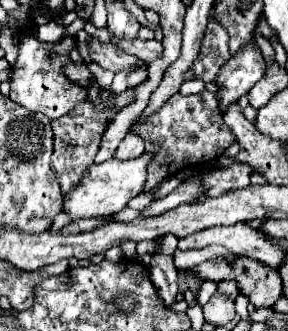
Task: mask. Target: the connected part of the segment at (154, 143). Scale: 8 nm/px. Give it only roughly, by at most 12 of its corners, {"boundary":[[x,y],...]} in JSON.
{"boundary":[[207,90],[171,96],[143,126],[151,190],[237,142]]}

